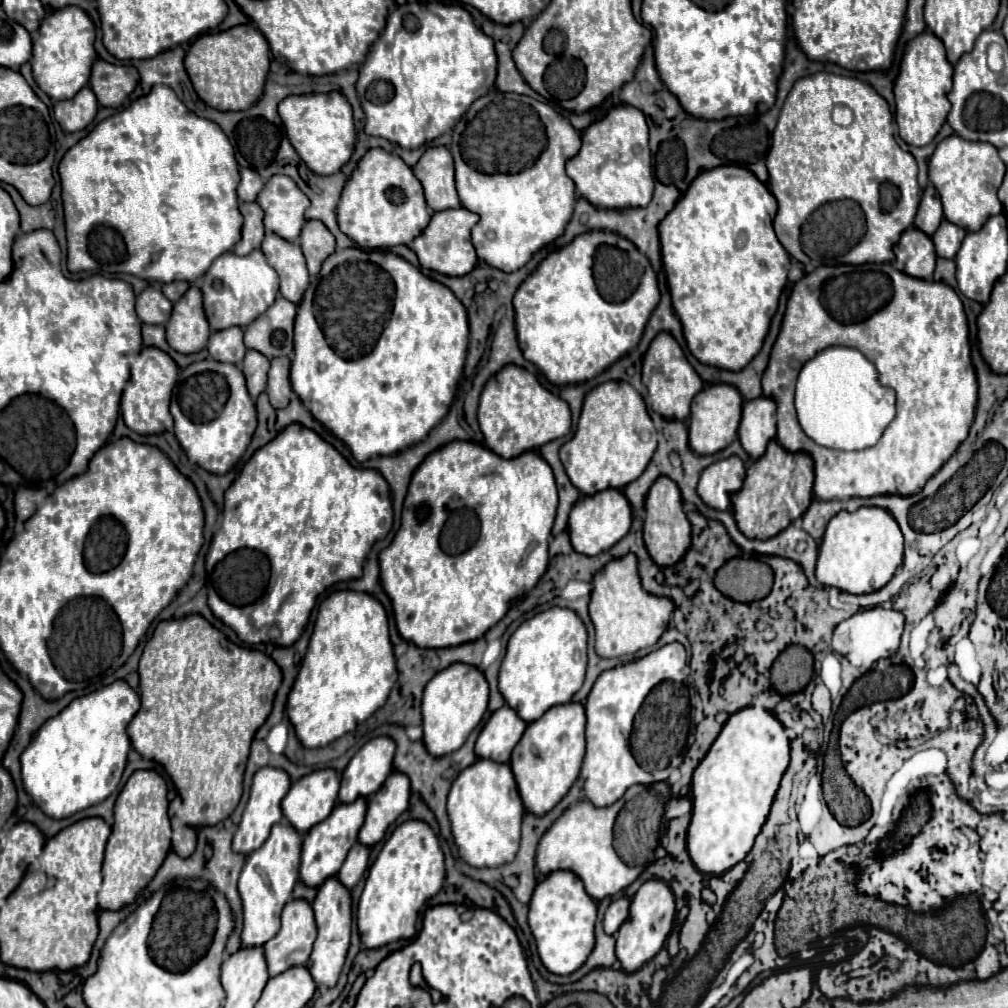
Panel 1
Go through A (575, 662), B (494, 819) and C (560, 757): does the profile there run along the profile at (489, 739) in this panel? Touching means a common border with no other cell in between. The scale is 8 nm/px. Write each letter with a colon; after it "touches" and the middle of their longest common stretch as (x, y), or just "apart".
A: touches (516, 714)
B: touches (492, 760)
C: touches (517, 744)

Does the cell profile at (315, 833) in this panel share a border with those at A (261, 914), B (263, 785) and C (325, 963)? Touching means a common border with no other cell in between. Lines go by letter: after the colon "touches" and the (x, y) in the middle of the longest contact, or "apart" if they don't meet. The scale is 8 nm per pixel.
A: touches (300, 857)
B: apart
C: touches (326, 880)

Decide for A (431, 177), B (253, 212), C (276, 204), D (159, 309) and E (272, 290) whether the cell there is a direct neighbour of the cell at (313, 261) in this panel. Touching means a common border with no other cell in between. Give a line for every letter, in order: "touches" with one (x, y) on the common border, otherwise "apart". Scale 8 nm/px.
A: apart
B: apart
C: touches (301, 230)
D: apart
E: apart

